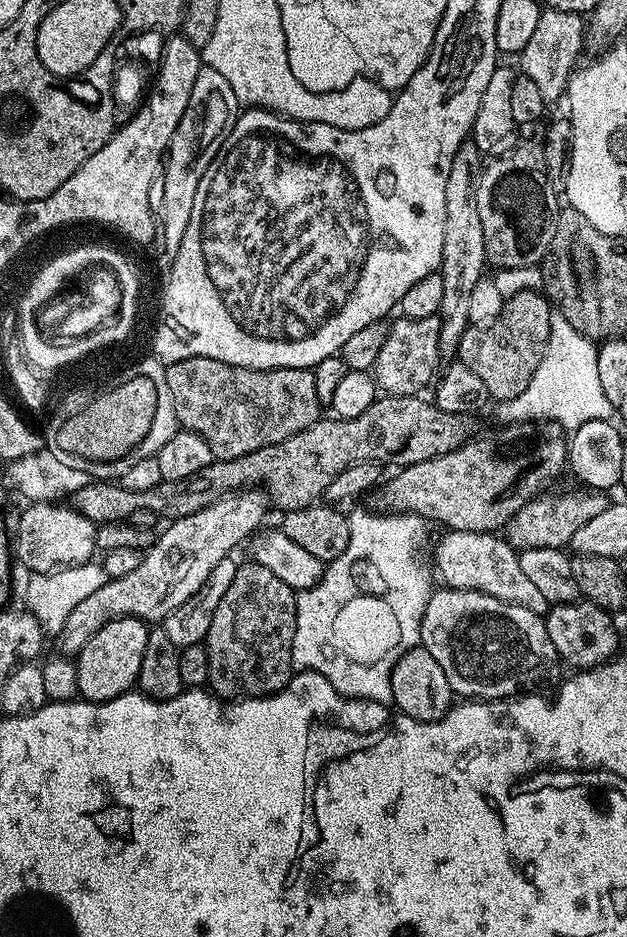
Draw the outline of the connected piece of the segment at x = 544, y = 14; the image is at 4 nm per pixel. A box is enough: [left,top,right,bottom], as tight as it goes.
[518,7,586,102]

